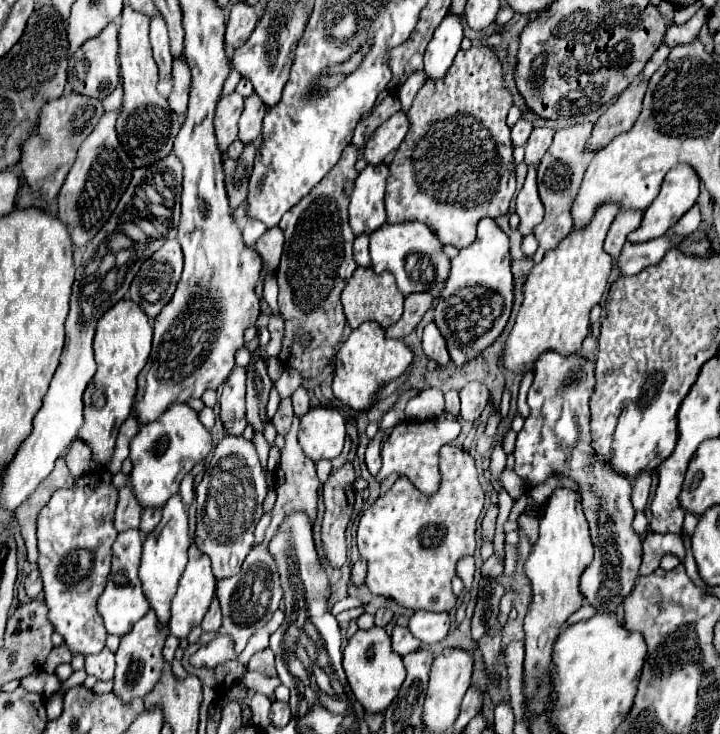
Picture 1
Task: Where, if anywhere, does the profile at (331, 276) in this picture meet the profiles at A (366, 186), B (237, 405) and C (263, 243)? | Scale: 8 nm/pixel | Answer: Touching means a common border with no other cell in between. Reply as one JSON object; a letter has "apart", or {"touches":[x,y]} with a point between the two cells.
{"A":{"touches":[348,218]},"B":"apart","C":{"touches":[282,246]}}

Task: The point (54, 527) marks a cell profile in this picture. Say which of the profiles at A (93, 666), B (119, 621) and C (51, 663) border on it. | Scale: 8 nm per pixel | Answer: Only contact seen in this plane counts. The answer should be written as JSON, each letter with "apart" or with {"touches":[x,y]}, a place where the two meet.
{"A":{"touches":[95,653]},"B":{"touches":[104,587]},"C":{"touches":[68,648]}}

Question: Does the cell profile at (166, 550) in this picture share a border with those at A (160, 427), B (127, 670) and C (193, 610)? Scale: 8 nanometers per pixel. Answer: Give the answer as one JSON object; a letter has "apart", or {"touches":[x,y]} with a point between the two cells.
{"A":{"touches":[168,500]},"B":{"touches":[157,621]},"C":{"touches":[177,585]}}

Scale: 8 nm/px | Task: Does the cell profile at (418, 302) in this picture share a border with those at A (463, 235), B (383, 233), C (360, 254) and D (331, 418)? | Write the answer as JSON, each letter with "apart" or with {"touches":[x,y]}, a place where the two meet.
{"A":"apart","B":{"touches":[418,291]},"C":"apart","D":"apart"}

